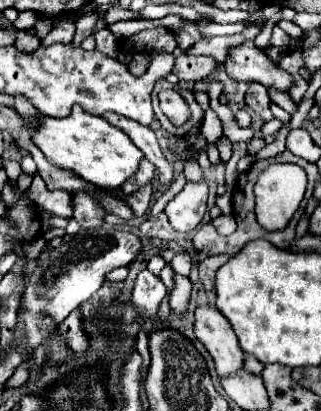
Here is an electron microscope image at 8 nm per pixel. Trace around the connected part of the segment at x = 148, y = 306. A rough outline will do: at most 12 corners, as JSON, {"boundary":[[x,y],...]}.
{"boundary":[[150,270],[134,280],[132,306],[154,320],[166,286]]}

